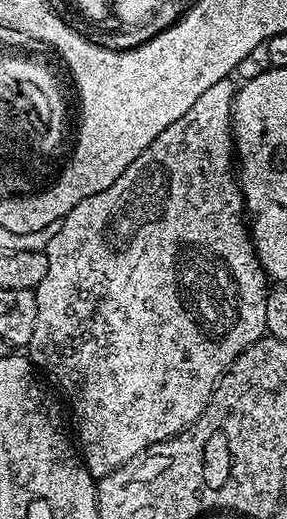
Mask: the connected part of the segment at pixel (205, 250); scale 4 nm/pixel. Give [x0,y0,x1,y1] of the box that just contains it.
[29,78,269,480]

